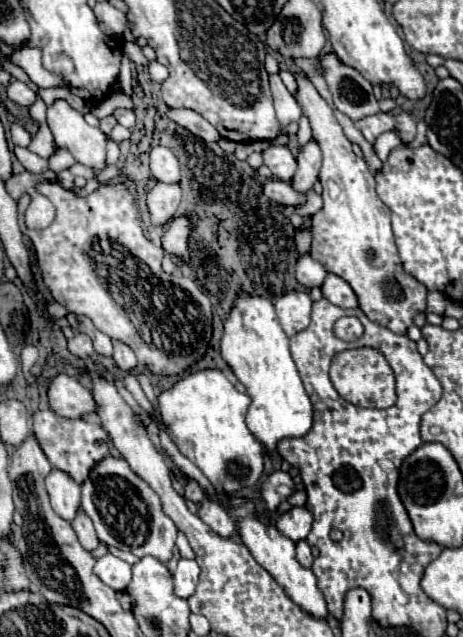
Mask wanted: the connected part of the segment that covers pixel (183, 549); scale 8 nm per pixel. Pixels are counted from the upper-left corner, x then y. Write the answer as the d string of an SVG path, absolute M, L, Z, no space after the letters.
M182 532L178 534L176 548L178 548L178 552L180 552L180 558L190 558L190 560L194 560L194 558L196 558L196 556L194 556L194 550L190 548L190 544L188 544L188 540L186 540L186 536L184 536Z

